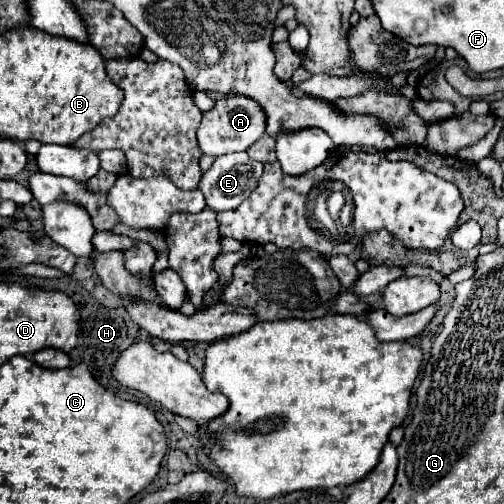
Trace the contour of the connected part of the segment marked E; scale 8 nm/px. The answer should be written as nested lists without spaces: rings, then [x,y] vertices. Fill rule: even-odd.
[[[246,152],[224,154],[202,176],[200,190],[214,212],[234,210],[258,186],[260,176],[262,164],[248,158]]]

